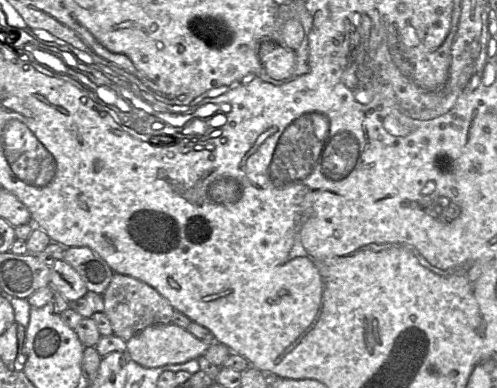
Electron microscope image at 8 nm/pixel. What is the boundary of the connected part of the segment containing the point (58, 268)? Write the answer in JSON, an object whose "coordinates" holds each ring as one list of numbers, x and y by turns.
{"coordinates":[[58,260,50,267,50,285,68,302,78,300,87,294,88,289,81,276,65,260]]}

